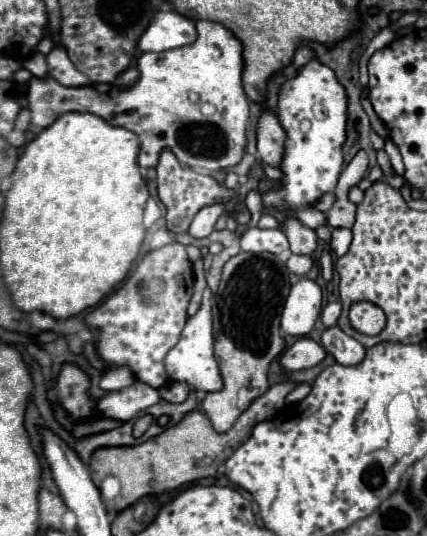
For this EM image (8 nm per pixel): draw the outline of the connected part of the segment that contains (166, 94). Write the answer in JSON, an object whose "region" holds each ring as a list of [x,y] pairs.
{"region":[[[199,20],[197,32],[199,36],[191,46],[141,54],[137,60],[141,78],[127,90],[111,84],[65,88],[53,78],[33,78],[27,92],[31,122],[39,128],[49,128],[61,114],[91,112],[111,126],[127,128],[139,136],[139,166],[143,168],[157,164],[163,146],[169,146],[181,164],[195,170],[213,172],[237,166],[245,154],[249,122],[249,100],[241,82],[245,66],[243,44],[229,28],[211,20]]]}

